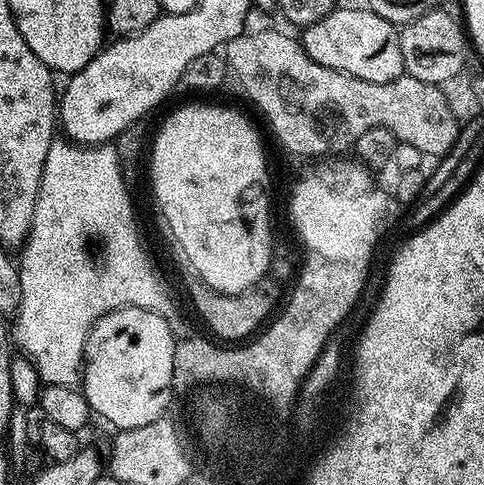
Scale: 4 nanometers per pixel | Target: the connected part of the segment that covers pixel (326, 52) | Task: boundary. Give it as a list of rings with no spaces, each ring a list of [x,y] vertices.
[[[337,7],[322,22],[303,29],[302,43],[306,54],[322,66],[362,78],[366,82],[390,82],[405,75],[404,55],[397,25],[392,24],[367,7]]]

